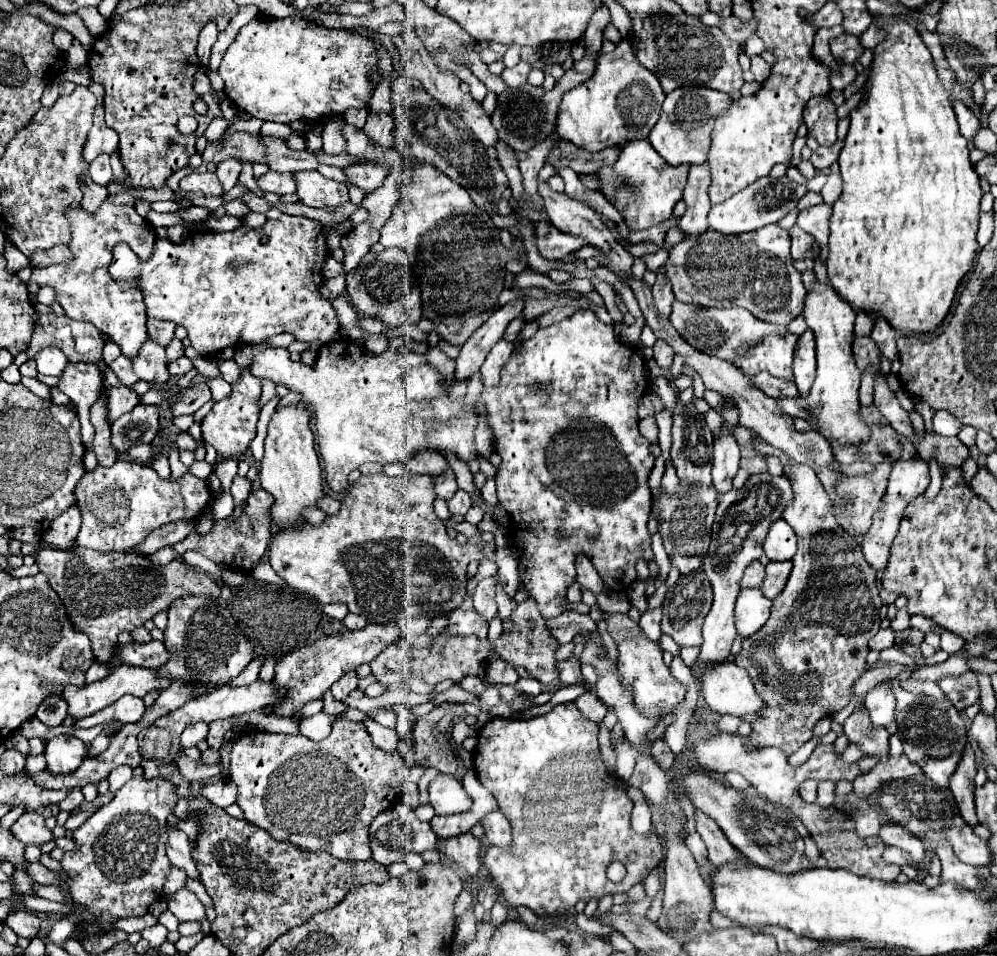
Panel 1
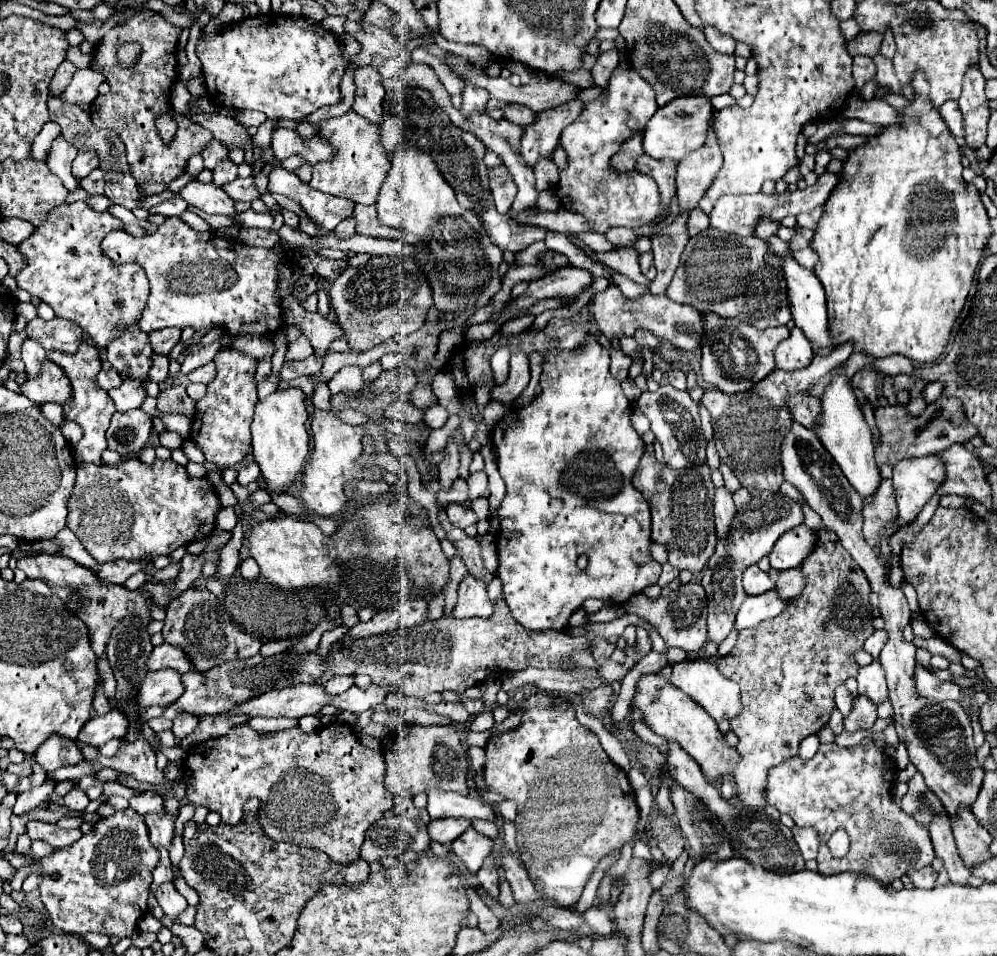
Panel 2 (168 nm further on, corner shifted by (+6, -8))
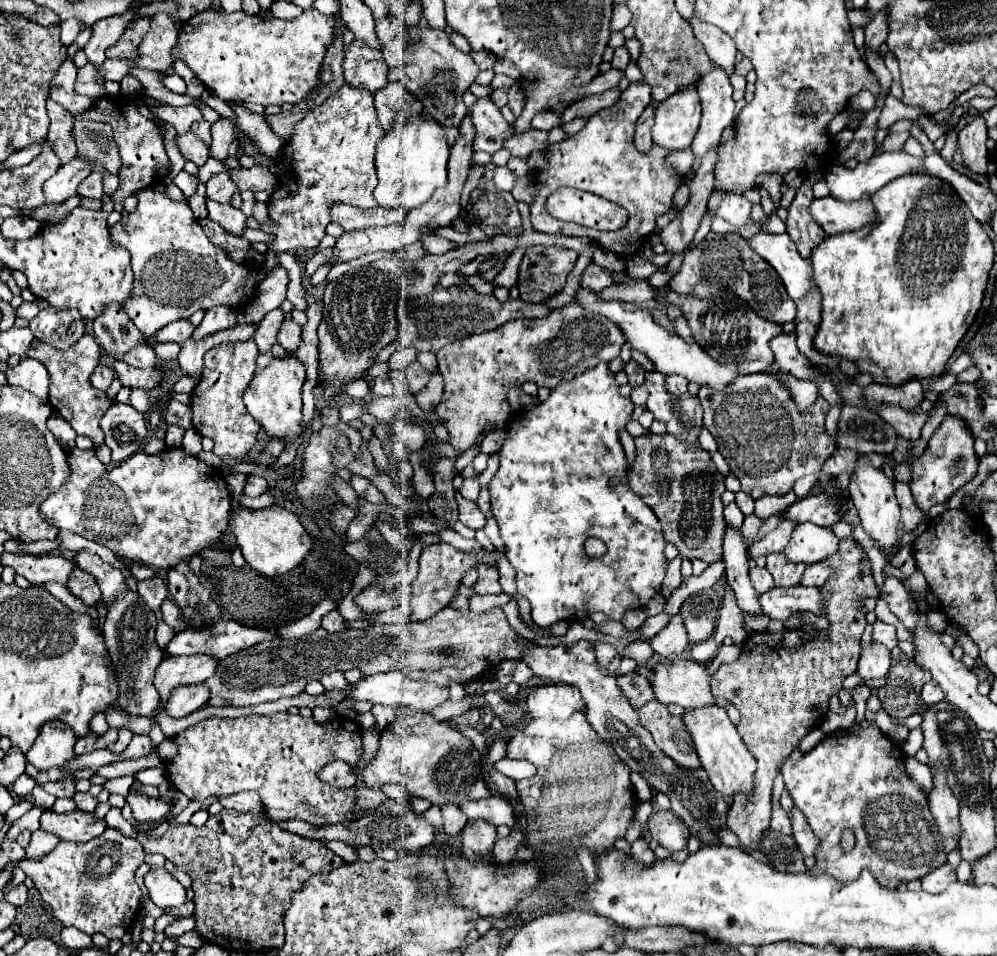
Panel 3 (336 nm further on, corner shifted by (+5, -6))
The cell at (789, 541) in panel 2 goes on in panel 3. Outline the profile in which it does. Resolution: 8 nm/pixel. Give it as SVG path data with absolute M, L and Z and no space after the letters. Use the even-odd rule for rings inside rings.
M798 525L786 545L784 553L794 563L818 563L826 561L832 553L836 553L840 539L832 533L832 529L824 529L818 525Z

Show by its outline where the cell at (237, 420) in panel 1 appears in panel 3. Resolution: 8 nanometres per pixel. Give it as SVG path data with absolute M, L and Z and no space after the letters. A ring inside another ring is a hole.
M252 339L244 343L218 345L204 355L204 371L200 383L190 395L190 407L194 413L192 425L202 437L210 437L214 441L214 453L220 457L230 455L236 459L244 459L256 445L260 423L256 423L242 401L242 395L256 373L256 357L258 347Z

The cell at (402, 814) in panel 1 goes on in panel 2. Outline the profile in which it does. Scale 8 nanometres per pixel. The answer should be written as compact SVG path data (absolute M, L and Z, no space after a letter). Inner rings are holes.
M385 815L367 829L365 843L361 847L361 859L379 861L381 857L399 857L407 849L423 853L429 849L429 835L423 821L411 821L401 815Z

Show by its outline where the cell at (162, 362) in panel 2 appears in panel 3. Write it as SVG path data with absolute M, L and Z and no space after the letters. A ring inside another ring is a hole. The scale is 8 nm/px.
M138 345L136 349L132 349L132 353L124 353L122 359L132 367L142 367L142 369L158 365L156 353L154 353L154 349L150 345Z

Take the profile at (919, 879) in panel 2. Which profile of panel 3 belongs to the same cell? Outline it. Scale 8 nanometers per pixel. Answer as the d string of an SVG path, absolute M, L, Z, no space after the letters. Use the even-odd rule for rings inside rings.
M942 865L940 869L934 869L926 877L922 877L922 889L928 893L942 893L950 883L956 881L956 871L952 865Z

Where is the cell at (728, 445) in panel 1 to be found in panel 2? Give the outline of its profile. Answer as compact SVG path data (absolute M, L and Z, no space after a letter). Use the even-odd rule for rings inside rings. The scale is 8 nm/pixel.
M717 487L715 489L715 501L713 501L713 513L715 513L715 525L717 525L717 535L725 539L729 535L729 525L735 517L735 505L731 499L731 491L727 487Z

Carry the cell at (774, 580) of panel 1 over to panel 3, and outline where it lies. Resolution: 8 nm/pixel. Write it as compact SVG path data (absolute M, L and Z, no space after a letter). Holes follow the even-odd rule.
M826 561L808 565L806 571L804 571L804 577L802 577L802 585L806 585L806 587L822 587L824 581L828 581L830 575L832 575L832 567Z

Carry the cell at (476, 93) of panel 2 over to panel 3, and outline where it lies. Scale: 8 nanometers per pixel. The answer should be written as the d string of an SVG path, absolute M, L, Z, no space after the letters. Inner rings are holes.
M478 99L470 111L472 123L476 127L474 151L486 151L494 155L498 149L502 149L504 137L512 133L512 125L506 123L500 109L490 99Z

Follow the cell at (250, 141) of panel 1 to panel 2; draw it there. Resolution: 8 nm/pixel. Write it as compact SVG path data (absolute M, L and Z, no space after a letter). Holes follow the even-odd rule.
M211 141L205 149L203 149L203 161L207 169L215 169L215 165L219 165L223 159L229 159L229 149L219 143L219 141Z

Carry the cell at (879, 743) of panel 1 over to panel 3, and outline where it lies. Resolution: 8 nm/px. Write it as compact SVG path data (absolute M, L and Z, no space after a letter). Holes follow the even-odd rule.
M862 683L862 685L858 685L858 687L854 687L854 691L852 691L852 697L854 697L854 703L856 703L856 711L858 711L858 715L856 715L856 719L858 721L864 721L864 711L866 711L866 699L870 697L870 689Z

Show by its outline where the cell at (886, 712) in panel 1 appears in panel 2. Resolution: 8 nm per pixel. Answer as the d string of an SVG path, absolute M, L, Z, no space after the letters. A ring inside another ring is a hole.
M877 661L859 669L857 683L859 683L859 695L869 697L876 706L889 699L885 672Z

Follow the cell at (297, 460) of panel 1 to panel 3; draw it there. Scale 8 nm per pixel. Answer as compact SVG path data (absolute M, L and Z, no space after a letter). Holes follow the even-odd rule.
M286 355L280 359L274 359L268 367L254 373L252 383L248 385L244 393L244 403L248 407L248 413L262 425L262 429L272 435L280 437L286 443L292 443L302 435L302 385L306 381L304 365L294 357Z

